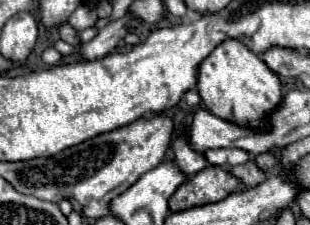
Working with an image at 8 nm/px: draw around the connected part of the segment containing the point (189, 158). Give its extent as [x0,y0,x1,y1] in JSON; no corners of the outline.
[171,133,207,175]

